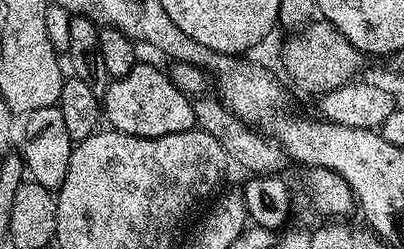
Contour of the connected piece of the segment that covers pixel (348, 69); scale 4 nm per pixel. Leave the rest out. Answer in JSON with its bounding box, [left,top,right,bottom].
[280,18,362,94]

